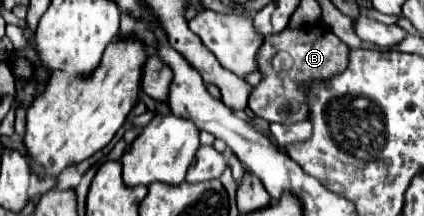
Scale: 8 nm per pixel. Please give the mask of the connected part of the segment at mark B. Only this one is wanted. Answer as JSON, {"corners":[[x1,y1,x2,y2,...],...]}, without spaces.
{"corners":[[319,24,307,26,307,30,283,30,283,34,273,34,271,38,265,38,263,46,257,54,257,66,261,72,261,82,253,88,249,96,249,108,255,112,255,116,267,120,267,122,297,122,307,118,307,104,305,104,305,86,307,80,327,80,347,68,347,44,343,44,325,24,323,28]]}

